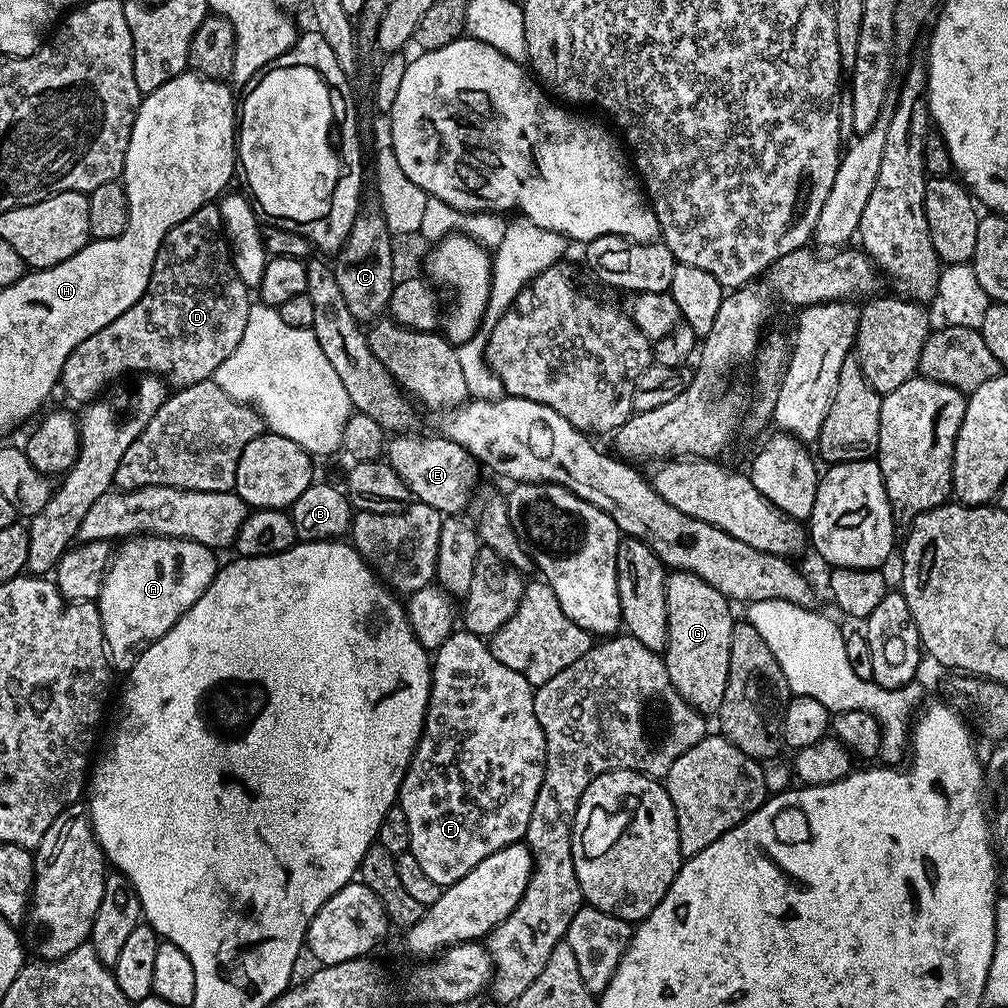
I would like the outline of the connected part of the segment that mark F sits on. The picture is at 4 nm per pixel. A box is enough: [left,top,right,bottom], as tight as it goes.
[398,630,546,886]

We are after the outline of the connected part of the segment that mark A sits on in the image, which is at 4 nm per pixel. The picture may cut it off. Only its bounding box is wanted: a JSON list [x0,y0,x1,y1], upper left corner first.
[94,535,218,673]

